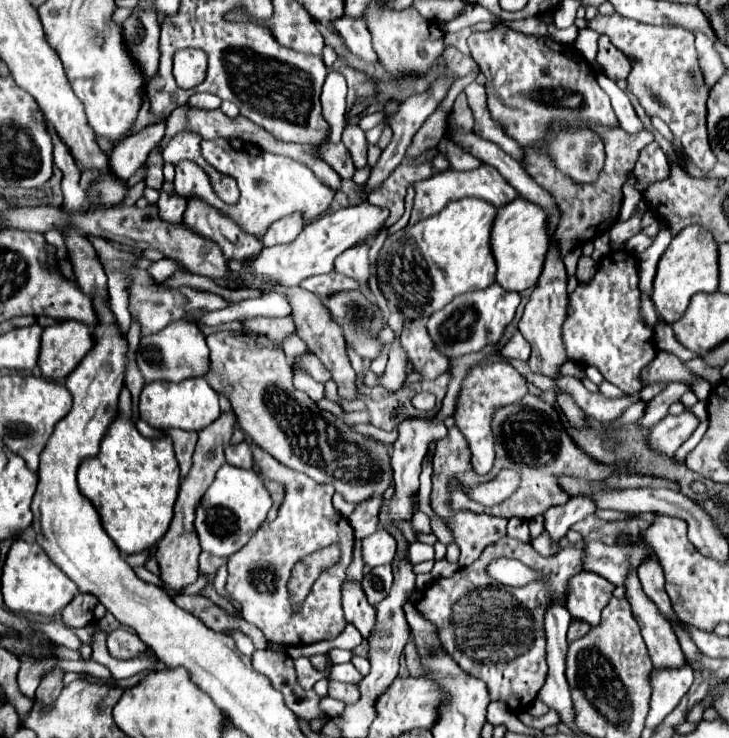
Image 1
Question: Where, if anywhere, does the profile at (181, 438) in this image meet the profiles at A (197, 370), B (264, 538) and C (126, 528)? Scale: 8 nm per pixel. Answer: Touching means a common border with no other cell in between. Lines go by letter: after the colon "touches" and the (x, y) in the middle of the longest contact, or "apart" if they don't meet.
A: apart
B: apart
C: touches (174, 455)

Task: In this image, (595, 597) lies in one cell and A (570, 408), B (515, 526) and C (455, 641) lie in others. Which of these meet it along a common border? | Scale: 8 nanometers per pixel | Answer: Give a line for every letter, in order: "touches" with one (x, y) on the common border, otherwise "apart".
A: apart
B: apart
C: touches (568, 586)

